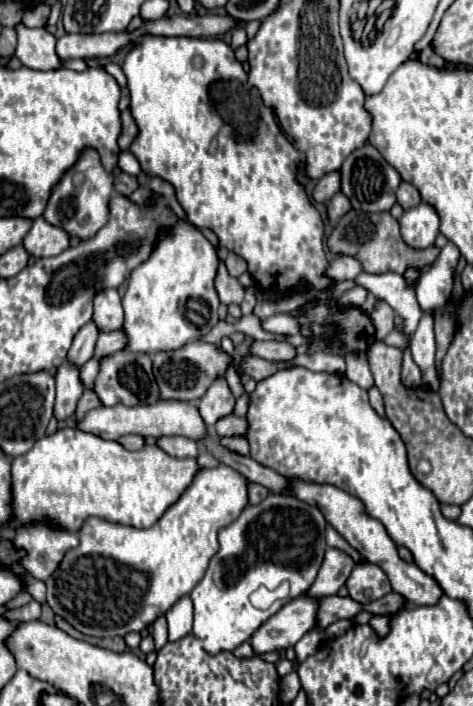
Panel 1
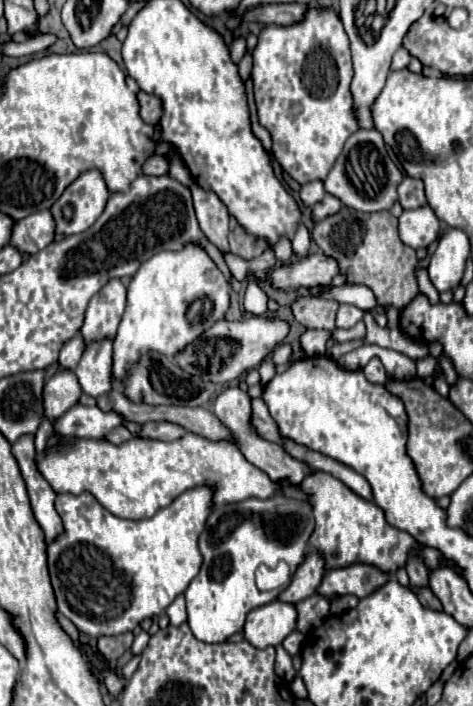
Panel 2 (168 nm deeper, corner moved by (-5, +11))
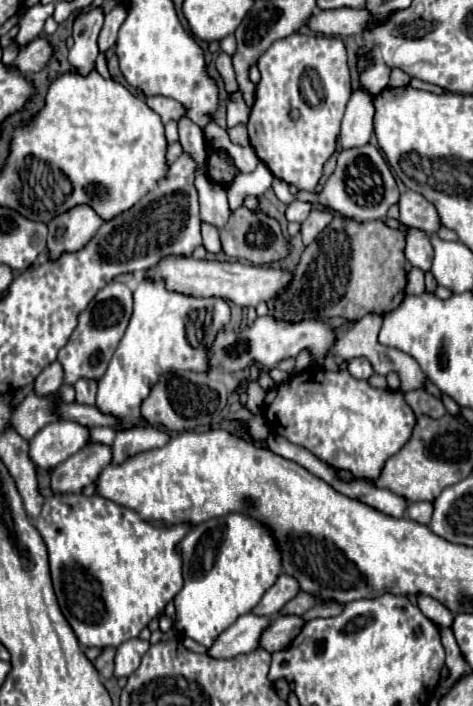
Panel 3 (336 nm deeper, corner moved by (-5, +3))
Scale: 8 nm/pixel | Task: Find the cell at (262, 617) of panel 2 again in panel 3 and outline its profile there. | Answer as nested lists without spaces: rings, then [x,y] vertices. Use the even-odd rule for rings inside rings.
[[[240,616],[228,630],[220,634],[208,654],[214,658],[234,658],[238,654],[254,652],[258,648],[258,636],[262,636],[262,628],[266,628],[266,624],[270,624],[268,616]]]

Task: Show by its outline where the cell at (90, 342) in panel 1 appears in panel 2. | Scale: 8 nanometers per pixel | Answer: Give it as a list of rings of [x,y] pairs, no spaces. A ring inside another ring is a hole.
[[[74,336],[72,340],[68,340],[64,344],[64,348],[60,350],[60,356],[58,356],[58,370],[74,370],[80,356],[84,354],[84,340],[80,336]]]

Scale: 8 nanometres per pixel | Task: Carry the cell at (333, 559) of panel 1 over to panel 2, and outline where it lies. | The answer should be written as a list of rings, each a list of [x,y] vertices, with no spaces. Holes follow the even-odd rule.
[[[308,552],[304,556],[304,562],[296,568],[288,588],[284,588],[276,600],[296,604],[296,602],[312,596],[314,588],[318,588],[318,580],[322,580],[324,574],[326,574],[326,570],[322,568],[322,558],[314,556],[314,552]]]

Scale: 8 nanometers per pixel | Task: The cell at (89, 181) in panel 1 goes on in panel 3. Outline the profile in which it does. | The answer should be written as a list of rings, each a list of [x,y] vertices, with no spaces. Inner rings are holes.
[[[88,204],[74,206],[62,216],[56,216],[48,224],[50,258],[58,258],[62,252],[76,252],[86,246],[102,222],[104,220]]]

